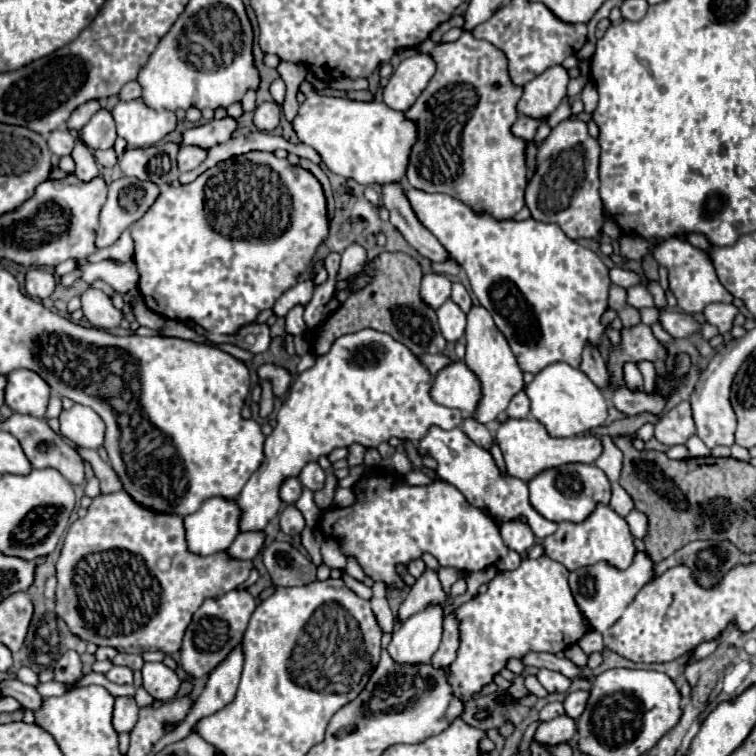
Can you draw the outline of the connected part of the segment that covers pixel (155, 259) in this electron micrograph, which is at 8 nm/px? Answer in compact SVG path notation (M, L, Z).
M249 152L249 154L235 156L231 160L219 162L215 168L207 170L191 184L167 186L159 194L155 204L145 212L145 216L131 226L131 236L135 240L135 264L139 270L139 290L151 312L155 312L167 320L179 320L179 322L193 320L207 332L237 334L245 324L251 324L259 316L259 312L273 308L275 300L285 290L289 290L297 282L297 278L309 268L319 244L323 244L329 236L329 220L327 220L323 188L311 172L307 172L299 166L291 166L287 160L275 158L275 154L271 154L271 152Z

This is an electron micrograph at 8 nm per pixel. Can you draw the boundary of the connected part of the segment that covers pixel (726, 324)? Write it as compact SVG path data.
M709 304L703 314L709 324L717 326L719 332L725 334L725 332L731 332L733 320L739 314L739 308L733 304Z

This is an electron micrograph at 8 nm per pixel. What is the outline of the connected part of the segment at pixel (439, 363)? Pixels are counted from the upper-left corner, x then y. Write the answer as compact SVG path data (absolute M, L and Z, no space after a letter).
M421 354L419 360L425 364L425 368L431 372L431 374L437 374L441 368L445 368L451 360L443 354Z

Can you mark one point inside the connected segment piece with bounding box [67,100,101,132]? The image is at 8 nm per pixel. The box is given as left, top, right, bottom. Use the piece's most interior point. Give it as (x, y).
(82, 115)

